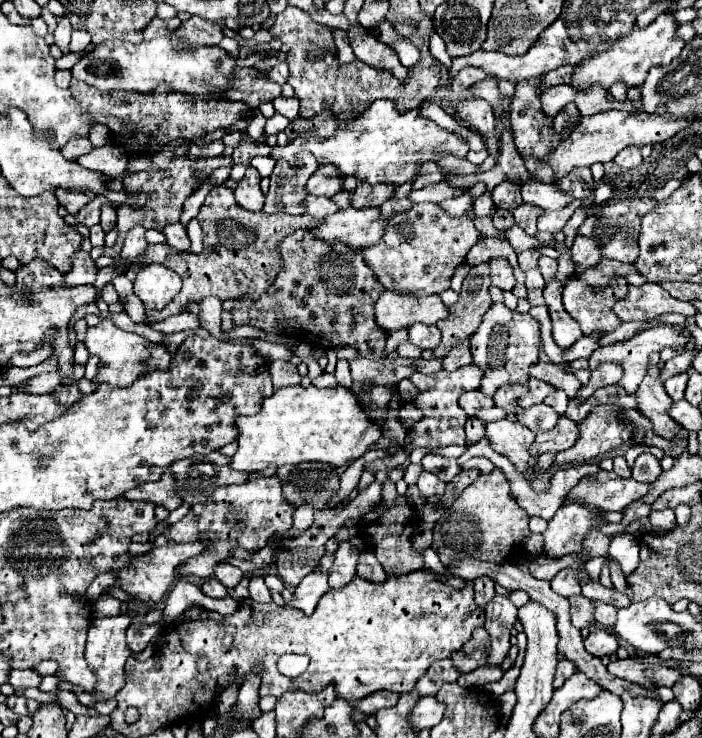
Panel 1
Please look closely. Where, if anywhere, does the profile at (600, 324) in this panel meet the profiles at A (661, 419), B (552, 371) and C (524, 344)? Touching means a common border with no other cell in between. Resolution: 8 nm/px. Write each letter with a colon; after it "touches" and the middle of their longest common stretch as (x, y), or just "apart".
A: apart
B: apart
C: apart

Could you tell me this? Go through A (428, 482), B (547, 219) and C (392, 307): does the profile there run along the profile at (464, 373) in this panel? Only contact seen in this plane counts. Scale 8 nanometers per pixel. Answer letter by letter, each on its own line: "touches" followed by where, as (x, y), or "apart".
A: apart
B: apart
C: apart

